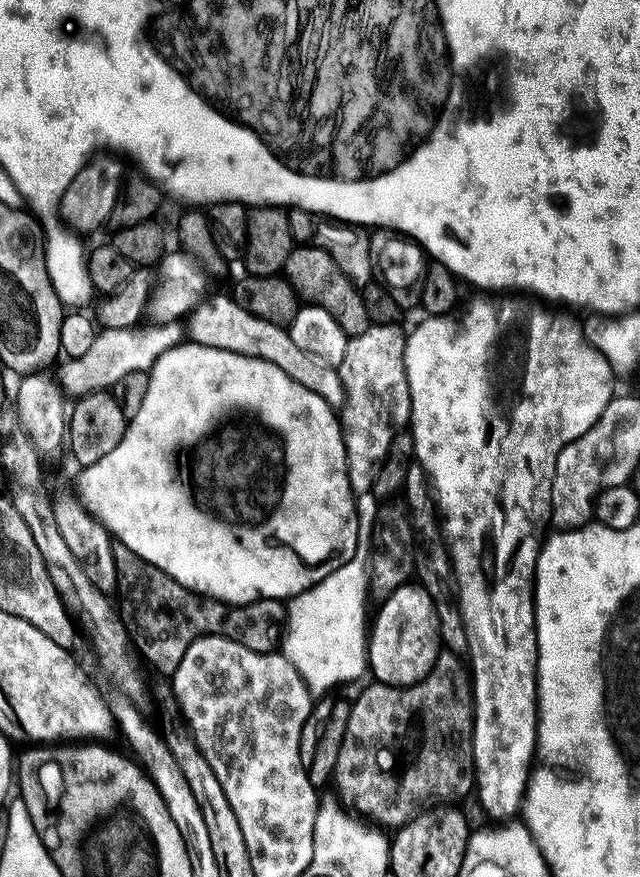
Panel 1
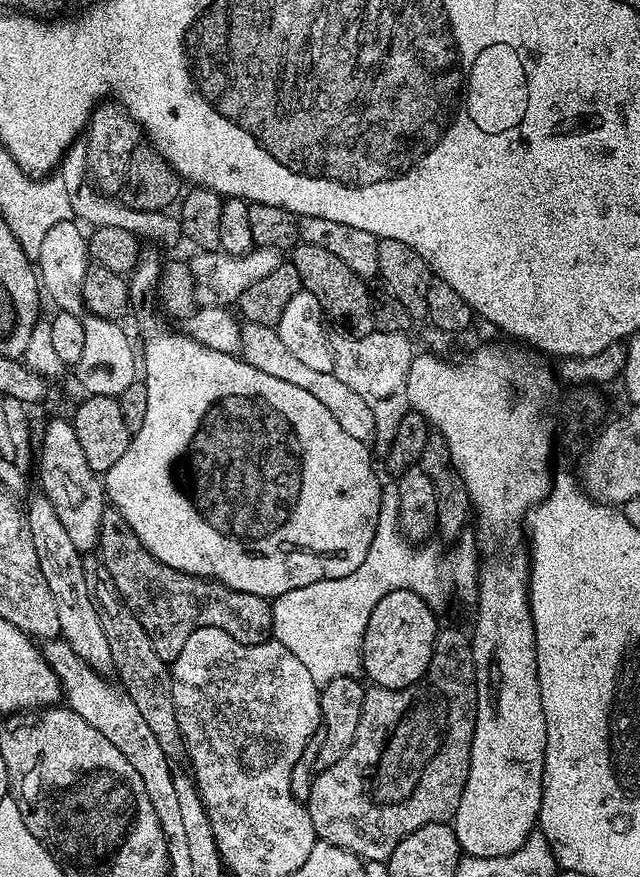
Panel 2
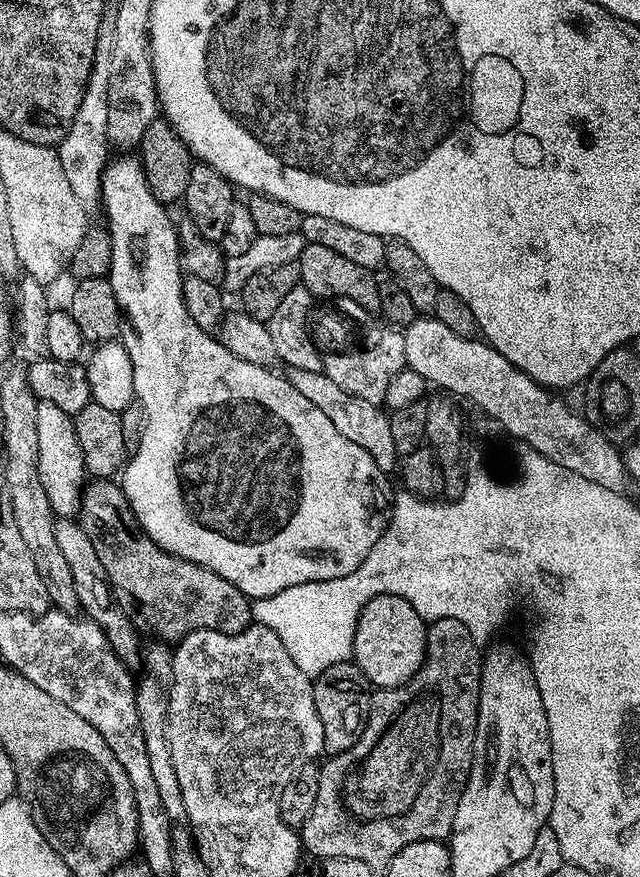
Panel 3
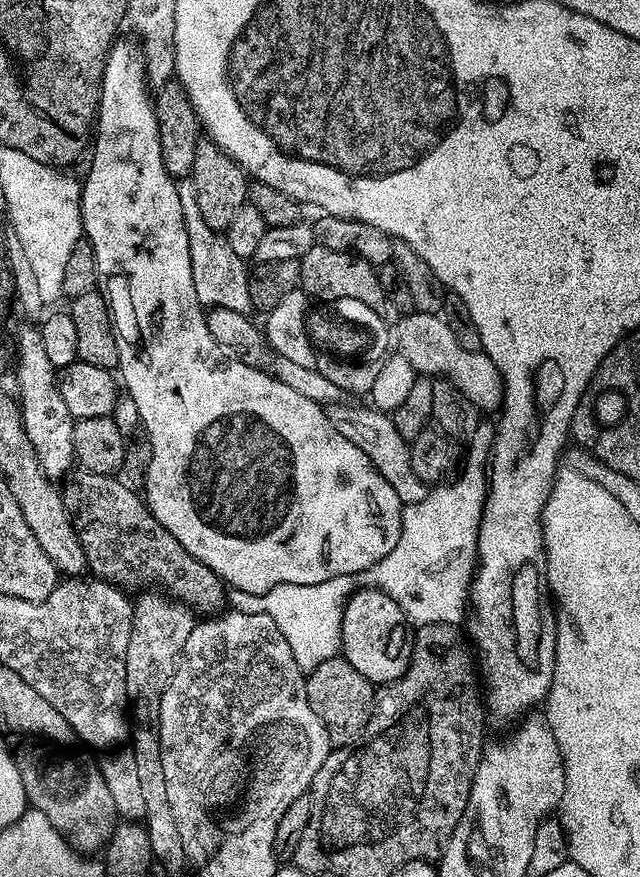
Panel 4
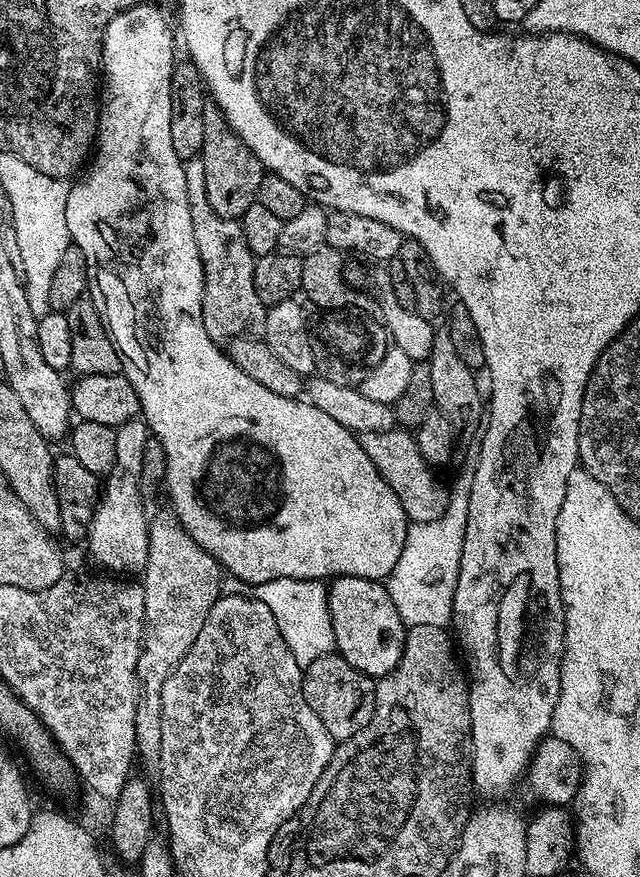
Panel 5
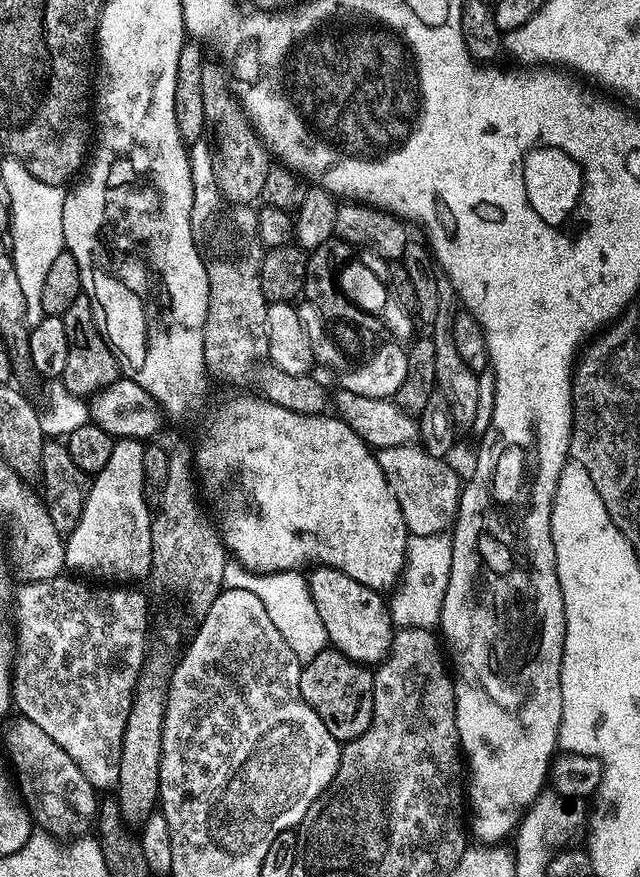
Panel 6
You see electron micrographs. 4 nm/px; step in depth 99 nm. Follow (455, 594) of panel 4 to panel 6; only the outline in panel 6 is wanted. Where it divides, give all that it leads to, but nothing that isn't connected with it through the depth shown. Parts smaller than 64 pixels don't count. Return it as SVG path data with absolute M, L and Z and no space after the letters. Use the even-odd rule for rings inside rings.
M447 535L413 536L408 538L408 558L404 561L404 574L390 596L392 622L396 628L431 628L440 623L442 598L450 582L452 541ZM236 558L229 559L224 571L224 588L230 590L250 590L250 594L258 594L262 598L262 606L266 606L266 614L270 614L270 622L278 626L282 638L290 645L290 650L299 658L301 665L310 662L314 654L318 654L328 644L328 635L324 633L322 618L318 618L318 609L314 606L314 598L310 598L307 579L299 571L291 572L255 572L245 567Z

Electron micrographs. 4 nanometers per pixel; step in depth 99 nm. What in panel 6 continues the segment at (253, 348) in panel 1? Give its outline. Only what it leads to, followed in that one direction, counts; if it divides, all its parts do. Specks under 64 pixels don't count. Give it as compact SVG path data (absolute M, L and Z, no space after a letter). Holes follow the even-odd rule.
M411 443L401 448L381 448L376 452L376 460L390 490L398 498L398 506L402 506L402 518L411 535L439 536L455 525L462 479L447 459L432 457L424 448Z

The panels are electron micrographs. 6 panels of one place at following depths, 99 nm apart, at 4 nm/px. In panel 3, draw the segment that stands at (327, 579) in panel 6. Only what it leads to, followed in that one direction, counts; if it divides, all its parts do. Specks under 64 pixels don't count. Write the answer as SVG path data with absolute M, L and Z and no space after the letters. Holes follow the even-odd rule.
M383 592L370 598L356 623L352 644L351 659L362 670L373 689L397 688L402 686L424 664L424 652L428 648L428 624L406 602L394 594Z

